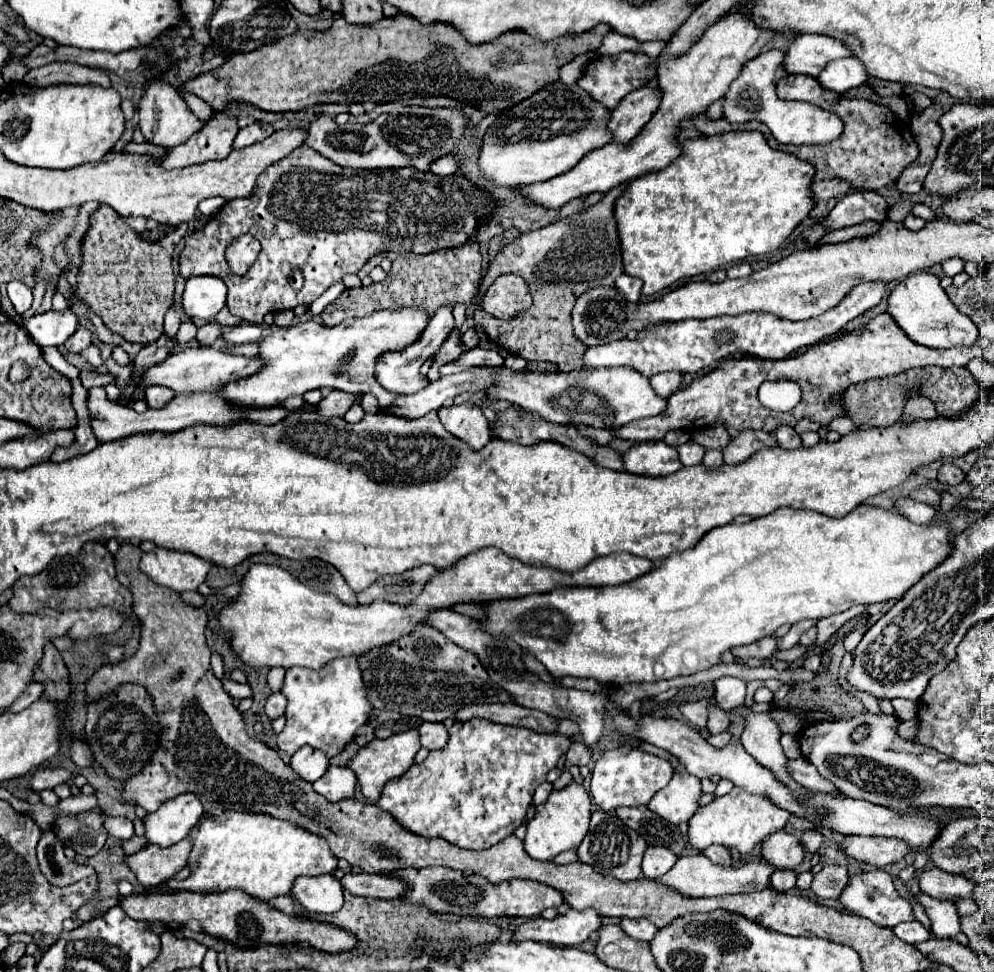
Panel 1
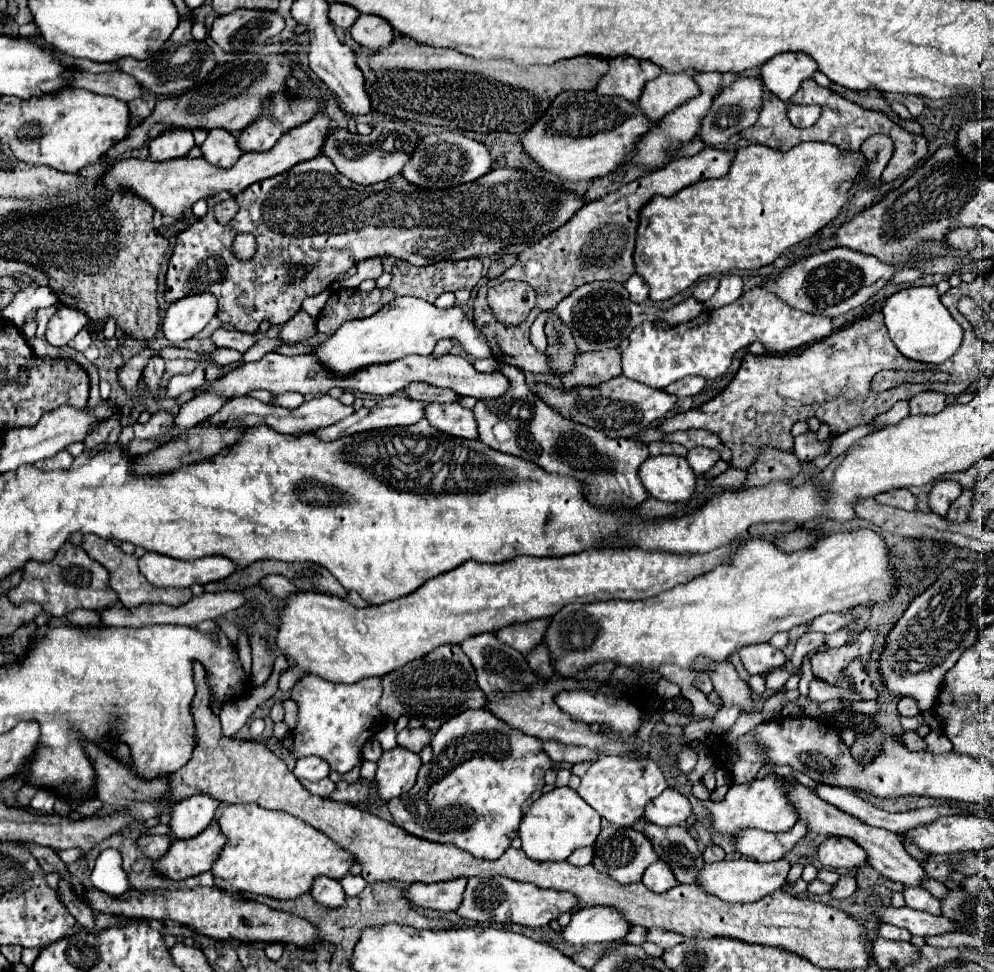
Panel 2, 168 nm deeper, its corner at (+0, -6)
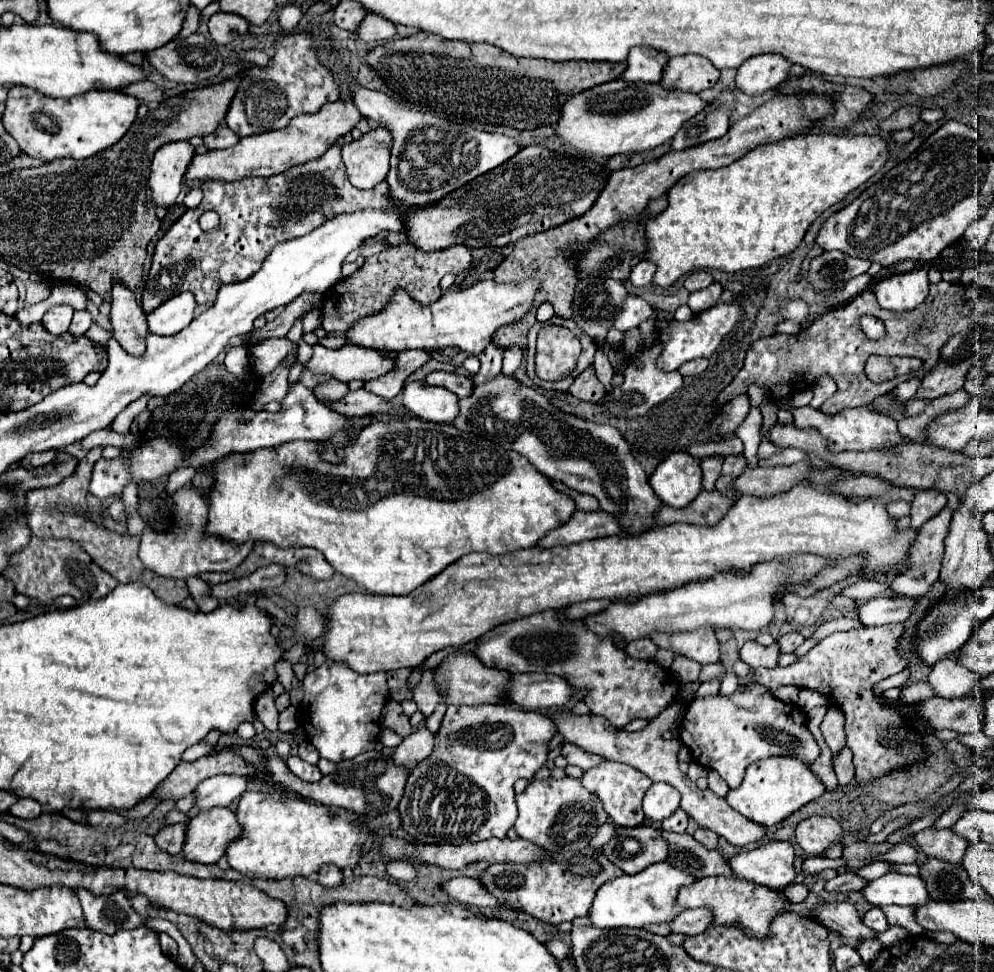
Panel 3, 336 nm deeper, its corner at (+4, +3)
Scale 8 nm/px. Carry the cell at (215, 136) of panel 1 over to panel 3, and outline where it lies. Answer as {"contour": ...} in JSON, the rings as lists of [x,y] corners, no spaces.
{"contour":[[[224,127],[224,131],[216,131],[216,133],[204,135],[202,141],[204,141],[204,145],[208,149],[228,149],[228,147],[234,147],[240,141],[240,137],[234,135],[228,127]]]}

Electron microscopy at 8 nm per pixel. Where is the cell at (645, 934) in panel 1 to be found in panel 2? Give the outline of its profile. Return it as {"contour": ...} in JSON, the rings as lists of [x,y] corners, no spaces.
{"contour":[[[654,928],[654,930],[650,930],[646,938],[648,938],[650,942],[658,944],[658,946],[664,948],[664,950],[668,950],[668,948],[672,948],[672,946],[684,942],[684,936],[680,936],[678,932],[668,932],[668,930],[664,930],[664,928]]]}

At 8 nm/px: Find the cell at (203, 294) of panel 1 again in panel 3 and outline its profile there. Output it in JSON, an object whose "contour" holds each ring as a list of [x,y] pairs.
{"contour":[[[184,291],[148,315],[148,329],[154,335],[176,335],[194,319],[196,299],[190,291]]]}

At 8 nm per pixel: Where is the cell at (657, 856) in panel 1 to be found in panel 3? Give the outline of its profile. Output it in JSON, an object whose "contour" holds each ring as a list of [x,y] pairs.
{"contour":[[[668,861],[654,863],[636,875],[620,875],[604,883],[594,897],[588,911],[588,919],[596,929],[618,929],[618,927],[644,927],[648,923],[668,923],[682,909],[676,905],[676,893],[680,887],[694,883],[692,875],[678,871]]]}

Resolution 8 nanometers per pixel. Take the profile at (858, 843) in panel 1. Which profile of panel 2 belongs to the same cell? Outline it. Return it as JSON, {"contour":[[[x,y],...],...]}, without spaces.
{"contour":[[[830,836],[822,844],[818,844],[818,860],[824,868],[834,868],[834,870],[846,870],[846,868],[856,868],[866,862],[866,852],[848,838],[838,838]]]}

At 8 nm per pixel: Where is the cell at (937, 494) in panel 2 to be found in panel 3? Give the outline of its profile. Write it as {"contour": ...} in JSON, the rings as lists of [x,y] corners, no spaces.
{"contour":[[[928,489],[928,491],[918,491],[914,501],[912,501],[912,513],[910,513],[910,529],[920,529],[932,515],[936,515],[942,507],[946,505],[946,495]]]}

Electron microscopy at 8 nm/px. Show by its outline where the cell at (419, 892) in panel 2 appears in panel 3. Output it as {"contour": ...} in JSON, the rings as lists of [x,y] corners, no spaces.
{"contour":[[[454,877],[454,879],[448,879],[440,885],[442,891],[448,893],[448,897],[456,899],[458,903],[462,905],[468,905],[468,907],[496,907],[500,905],[498,899],[494,899],[492,895],[488,895],[484,891],[484,887],[480,885],[478,879],[472,879],[472,877]]]}

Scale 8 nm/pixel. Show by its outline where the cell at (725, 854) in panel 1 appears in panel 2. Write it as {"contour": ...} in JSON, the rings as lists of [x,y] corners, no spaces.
{"contour":[[[708,844],[704,850],[704,860],[706,862],[720,862],[720,860],[724,860],[724,850],[720,846]]]}

